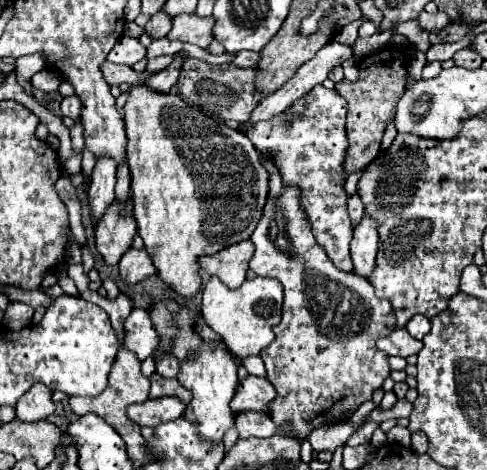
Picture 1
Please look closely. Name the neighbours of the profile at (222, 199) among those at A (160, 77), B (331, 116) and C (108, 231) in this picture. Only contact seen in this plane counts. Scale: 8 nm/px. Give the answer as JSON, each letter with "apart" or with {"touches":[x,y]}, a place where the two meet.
{"A":{"touches":[155,90]},"B":{"touches":[252,143]},"C":{"touches":[134,217]}}

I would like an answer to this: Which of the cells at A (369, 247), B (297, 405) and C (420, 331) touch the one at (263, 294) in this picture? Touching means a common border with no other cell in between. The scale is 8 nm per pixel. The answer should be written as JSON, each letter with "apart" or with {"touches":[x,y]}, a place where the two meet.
{"A":"apart","B":{"touches":[281,308]},"C":"apart"}

